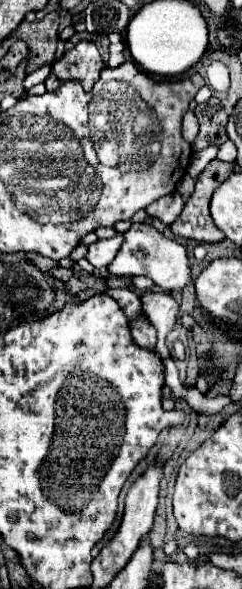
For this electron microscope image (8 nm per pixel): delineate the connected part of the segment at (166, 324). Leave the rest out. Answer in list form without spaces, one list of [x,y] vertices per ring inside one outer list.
[[[152,291],[152,293],[144,293],[142,297],[142,309],[148,315],[148,319],[154,323],[156,331],[158,331],[158,343],[156,343],[156,351],[160,353],[160,357],[164,361],[172,361],[170,357],[170,349],[166,347],[164,339],[166,335],[174,329],[178,317],[180,317],[180,305],[162,291]]]

